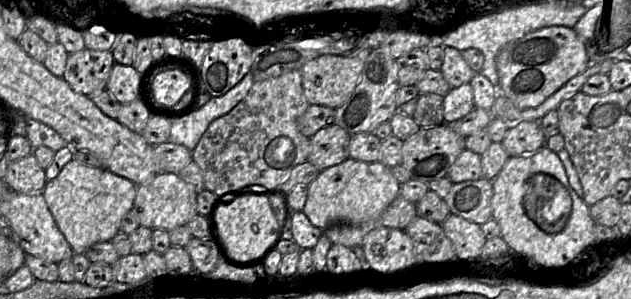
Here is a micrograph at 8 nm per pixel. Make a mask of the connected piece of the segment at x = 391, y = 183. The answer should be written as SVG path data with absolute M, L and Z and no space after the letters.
M347 158L338 165L322 170L308 185L302 212L317 228L327 230L335 224L360 224L375 221L399 195L400 184L390 168L381 162L364 162Z

